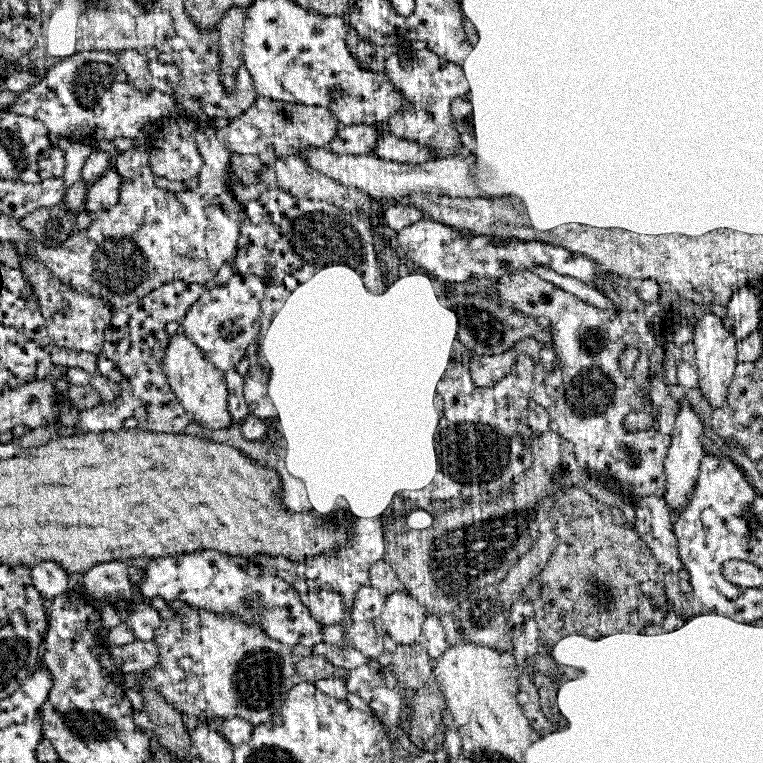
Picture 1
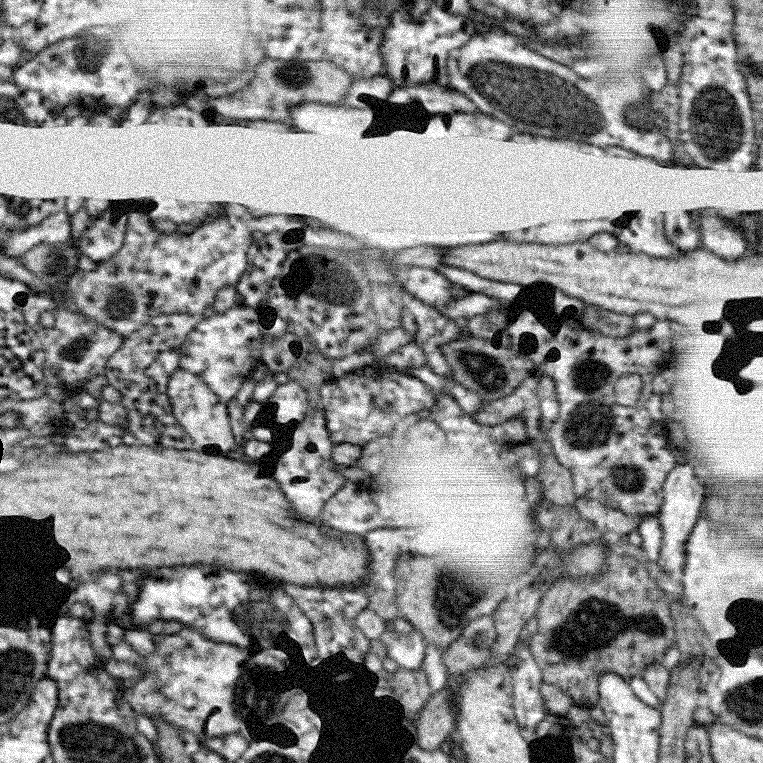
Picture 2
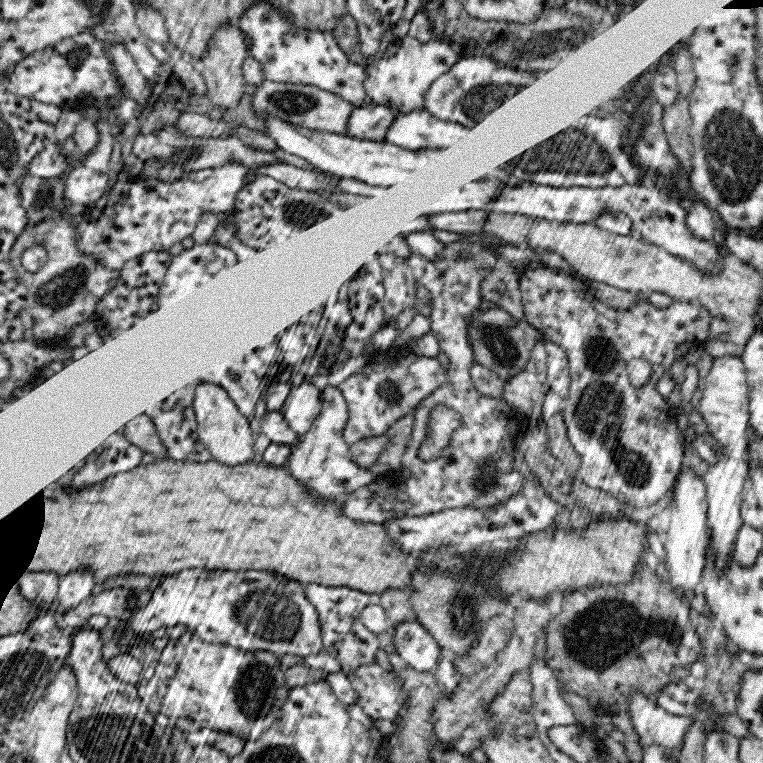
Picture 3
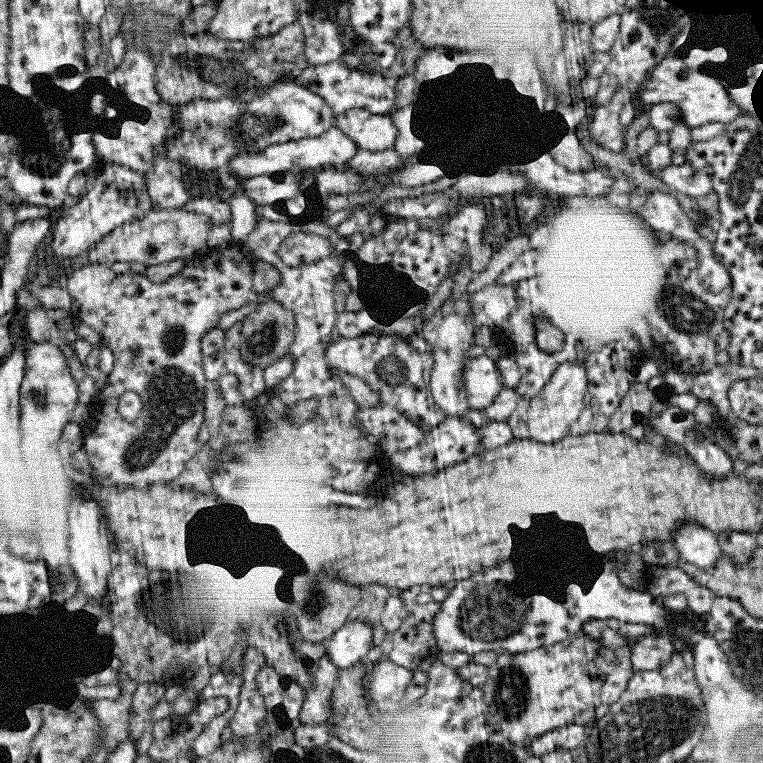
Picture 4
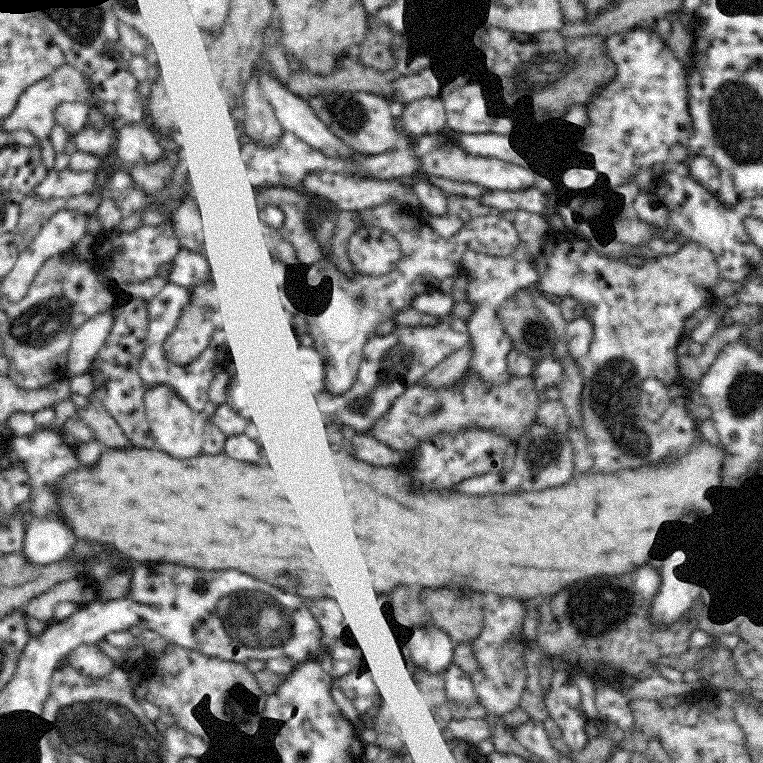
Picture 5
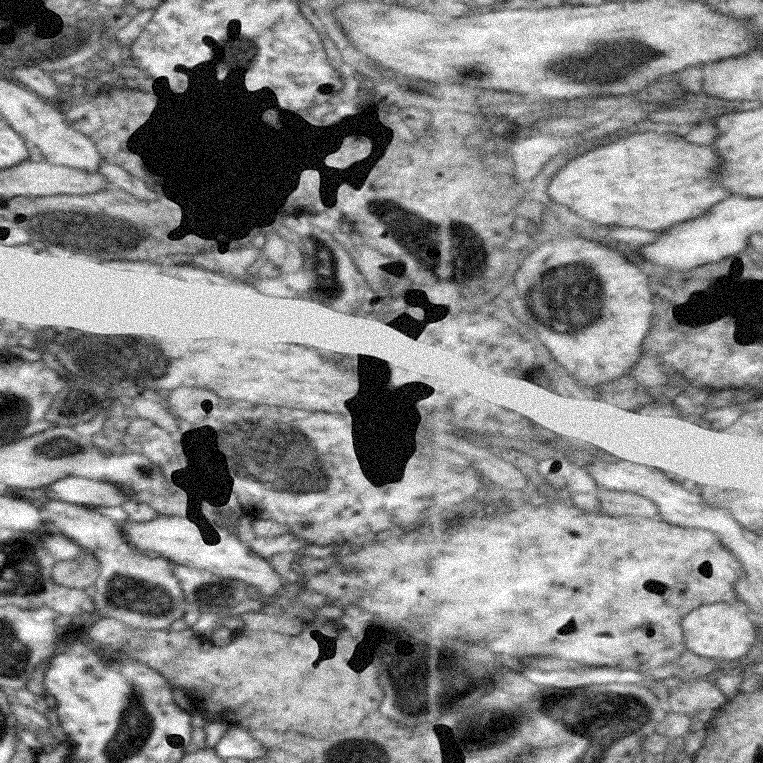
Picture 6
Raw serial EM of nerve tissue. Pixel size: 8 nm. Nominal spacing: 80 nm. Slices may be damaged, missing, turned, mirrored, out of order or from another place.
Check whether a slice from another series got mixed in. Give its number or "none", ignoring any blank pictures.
6

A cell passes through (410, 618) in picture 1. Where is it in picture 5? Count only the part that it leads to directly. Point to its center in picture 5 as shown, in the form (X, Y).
(430, 647)

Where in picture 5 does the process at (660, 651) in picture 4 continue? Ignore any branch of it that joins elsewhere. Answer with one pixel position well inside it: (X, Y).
(91, 660)

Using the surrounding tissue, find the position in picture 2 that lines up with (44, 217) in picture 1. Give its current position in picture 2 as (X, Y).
(43, 258)

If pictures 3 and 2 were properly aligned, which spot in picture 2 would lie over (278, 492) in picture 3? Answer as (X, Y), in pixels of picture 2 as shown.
(266, 491)

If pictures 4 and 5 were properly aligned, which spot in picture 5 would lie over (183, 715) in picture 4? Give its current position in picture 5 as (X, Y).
(591, 710)

